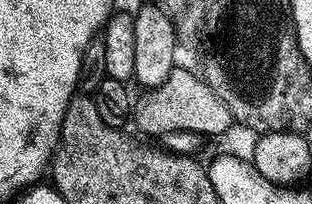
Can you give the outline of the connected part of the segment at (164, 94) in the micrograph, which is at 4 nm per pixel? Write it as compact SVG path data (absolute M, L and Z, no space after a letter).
M174 66L163 85L152 87L142 94L145 96L141 104L138 102L135 107L138 129L145 135L173 135L176 131L190 131L193 135L221 135L229 126L234 126L233 114L200 74L181 66Z

